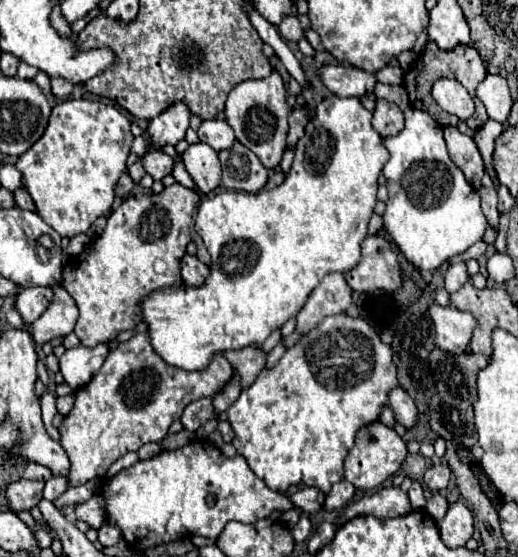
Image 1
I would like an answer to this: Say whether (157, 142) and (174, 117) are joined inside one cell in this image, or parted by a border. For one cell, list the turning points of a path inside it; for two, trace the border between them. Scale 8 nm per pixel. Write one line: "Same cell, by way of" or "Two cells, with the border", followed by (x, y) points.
Same cell, by way of (159, 141), (170, 128)

